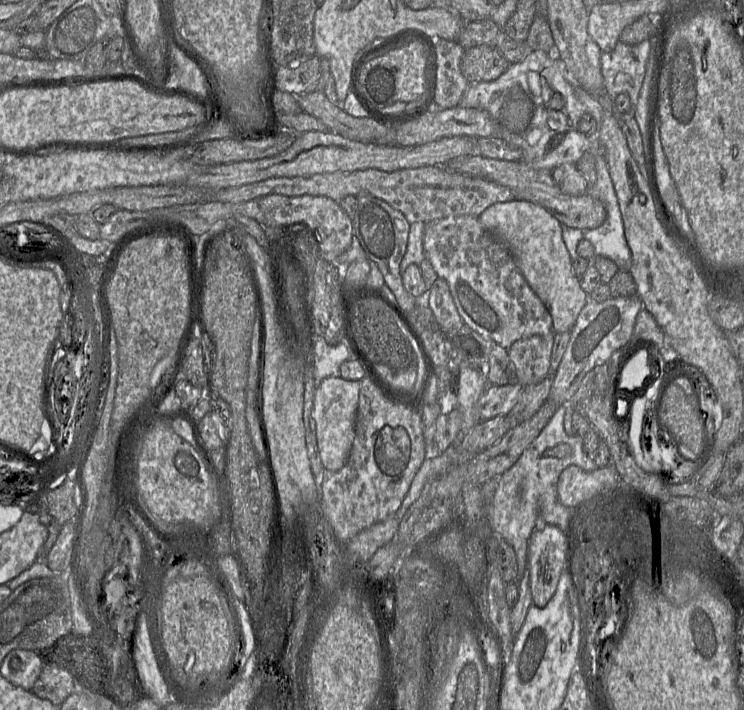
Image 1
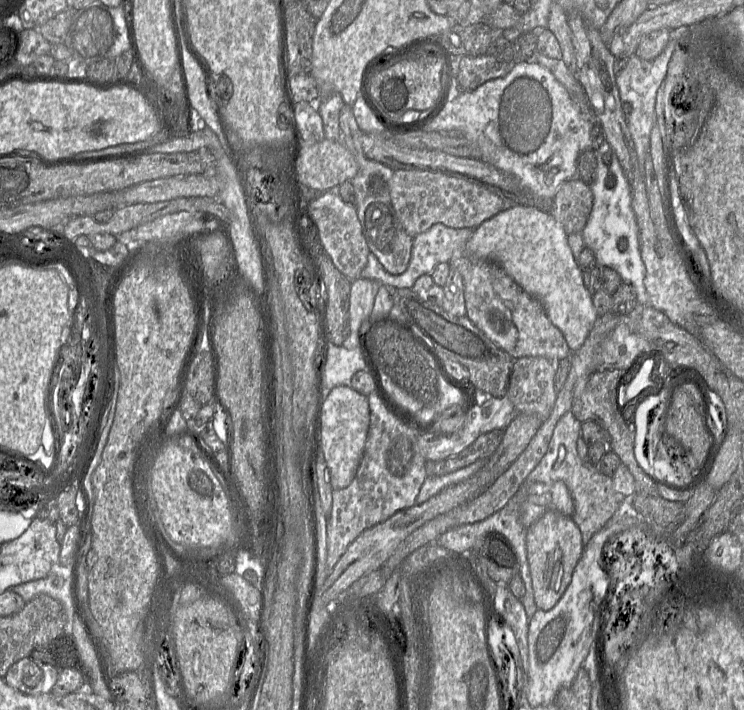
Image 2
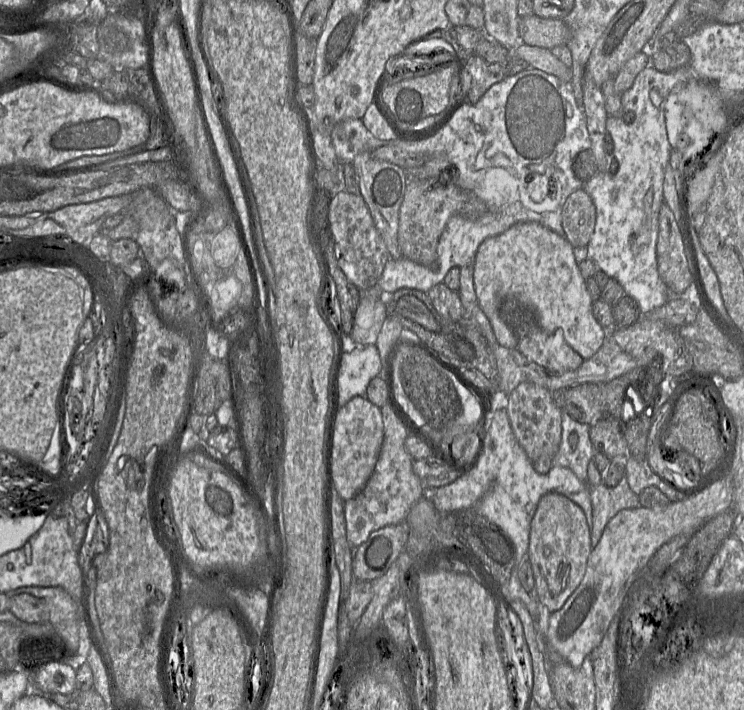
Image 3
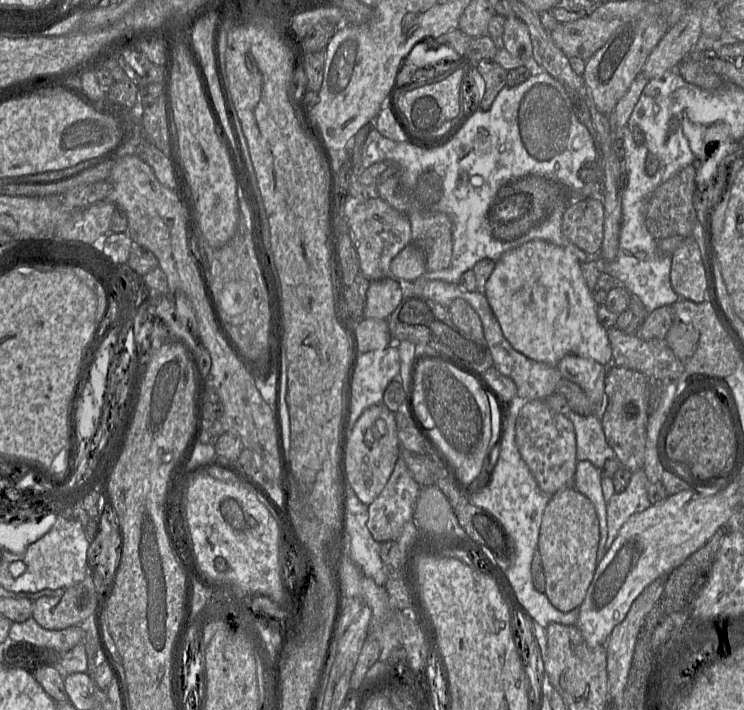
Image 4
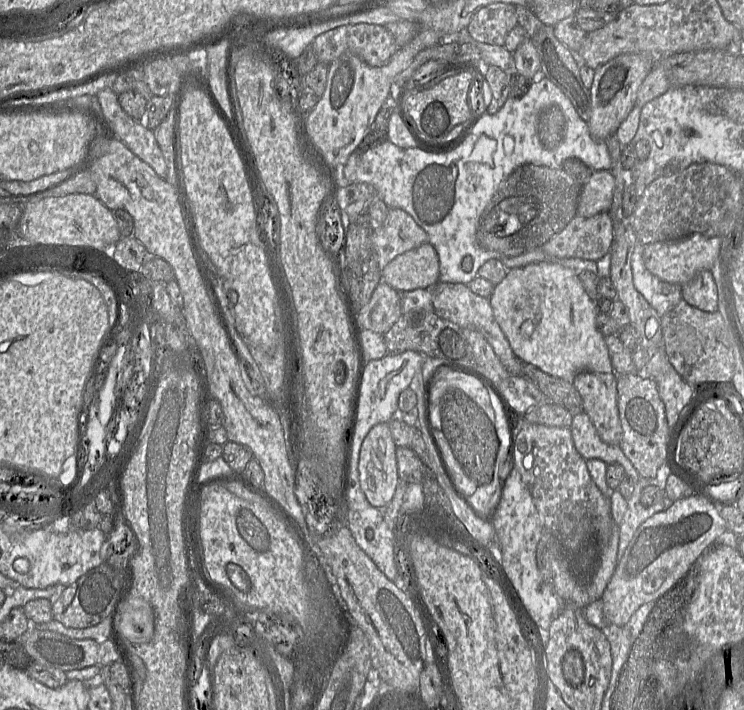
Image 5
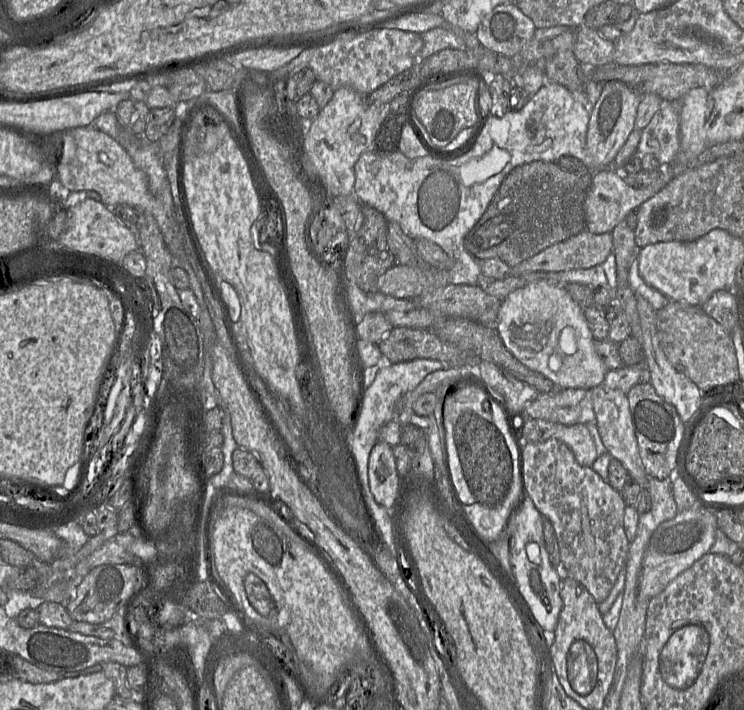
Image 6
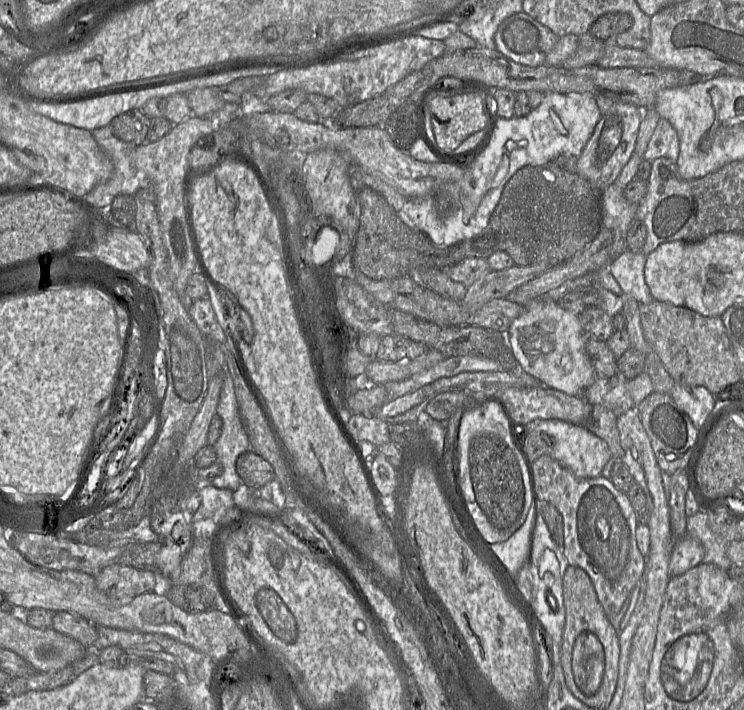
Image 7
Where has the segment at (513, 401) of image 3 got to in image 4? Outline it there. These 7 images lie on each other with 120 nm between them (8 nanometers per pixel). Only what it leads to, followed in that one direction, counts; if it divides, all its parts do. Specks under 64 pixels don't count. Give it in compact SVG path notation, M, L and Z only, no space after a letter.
M542 400L523 401L516 419L515 440L521 458L547 496L571 487L578 461L575 431L567 416L552 411Z

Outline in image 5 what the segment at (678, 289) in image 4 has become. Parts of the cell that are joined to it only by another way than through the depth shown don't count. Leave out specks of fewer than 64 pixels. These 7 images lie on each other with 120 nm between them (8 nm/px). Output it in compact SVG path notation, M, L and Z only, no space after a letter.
M710 270L699 272L690 282L682 285L682 298L691 306L706 312L718 311L718 288Z

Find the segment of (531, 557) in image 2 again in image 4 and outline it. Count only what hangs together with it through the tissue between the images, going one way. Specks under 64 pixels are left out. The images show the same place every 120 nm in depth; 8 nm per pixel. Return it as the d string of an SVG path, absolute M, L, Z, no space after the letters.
M572 487L559 490L544 509L537 551L545 575L545 590L551 605L560 612L578 611L597 567L599 520L593 504Z

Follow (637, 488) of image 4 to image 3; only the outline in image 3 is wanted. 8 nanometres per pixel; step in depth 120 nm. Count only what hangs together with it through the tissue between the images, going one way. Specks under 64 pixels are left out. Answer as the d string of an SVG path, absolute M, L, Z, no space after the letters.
M625 468L625 476L620 480L620 482L614 487L608 487L605 484L600 485L589 485L589 493L592 503L592 528L591 528L591 547L595 548L603 534L605 527L608 522L621 510L629 509L629 508L637 508L640 506L638 495L635 494L631 488L629 487L627 478L626 478L626 468Z

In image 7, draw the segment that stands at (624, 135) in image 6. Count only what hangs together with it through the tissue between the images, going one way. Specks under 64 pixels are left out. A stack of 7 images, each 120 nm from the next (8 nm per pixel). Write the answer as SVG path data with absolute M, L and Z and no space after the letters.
M614 102L606 113L601 115L595 129L587 141L577 162L577 172L586 178L597 189L603 190L616 181L623 167L628 163L635 152L637 135L643 118L643 111L629 103Z

